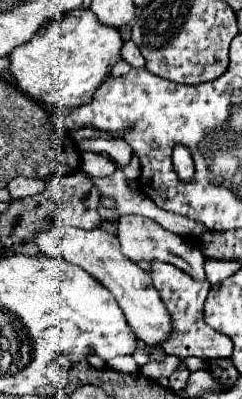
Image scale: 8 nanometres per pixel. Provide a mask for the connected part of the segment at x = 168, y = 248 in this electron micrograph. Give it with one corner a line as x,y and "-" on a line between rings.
120,216
118,220
118,240
122,244
122,252
126,258
134,260
134,262
152,262
152,260
158,260
158,262
172,262
176,268
184,270
186,274
190,274
192,278
196,280
204,280
206,274
204,274
204,256
200,252
200,248
196,246
194,240
190,238
182,238
182,236
176,236
168,230
164,230
158,222
150,220
150,218
142,218
142,216

